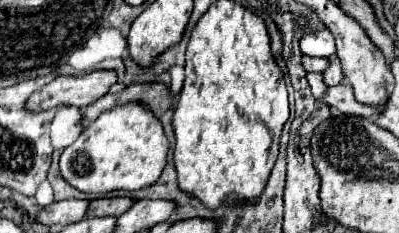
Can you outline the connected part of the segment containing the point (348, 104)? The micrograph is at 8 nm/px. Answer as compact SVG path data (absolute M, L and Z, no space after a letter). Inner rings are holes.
M339 84L339 86L327 88L327 92L319 100L345 114L357 114L357 116L365 116L365 118L371 118L377 114L377 108L365 108L363 104L355 102L353 88L349 88L349 84Z

